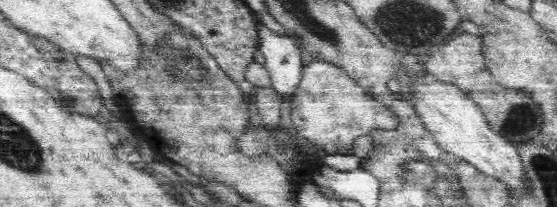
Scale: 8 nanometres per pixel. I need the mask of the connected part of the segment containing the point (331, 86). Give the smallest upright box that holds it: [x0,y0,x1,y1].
[290,61,398,154]

